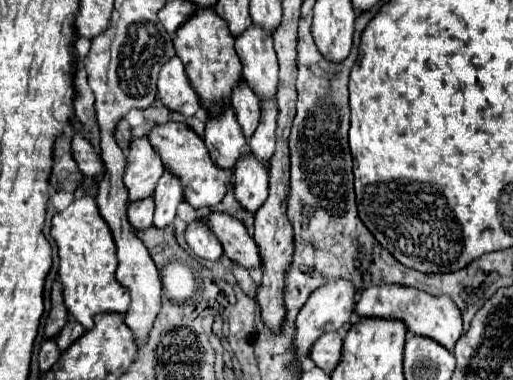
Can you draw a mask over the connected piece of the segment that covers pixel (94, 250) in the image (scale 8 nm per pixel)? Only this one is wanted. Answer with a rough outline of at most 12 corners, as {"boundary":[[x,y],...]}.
{"boundary":[[92,196],[52,218],[62,296],[86,330],[124,314],[116,246]]}

